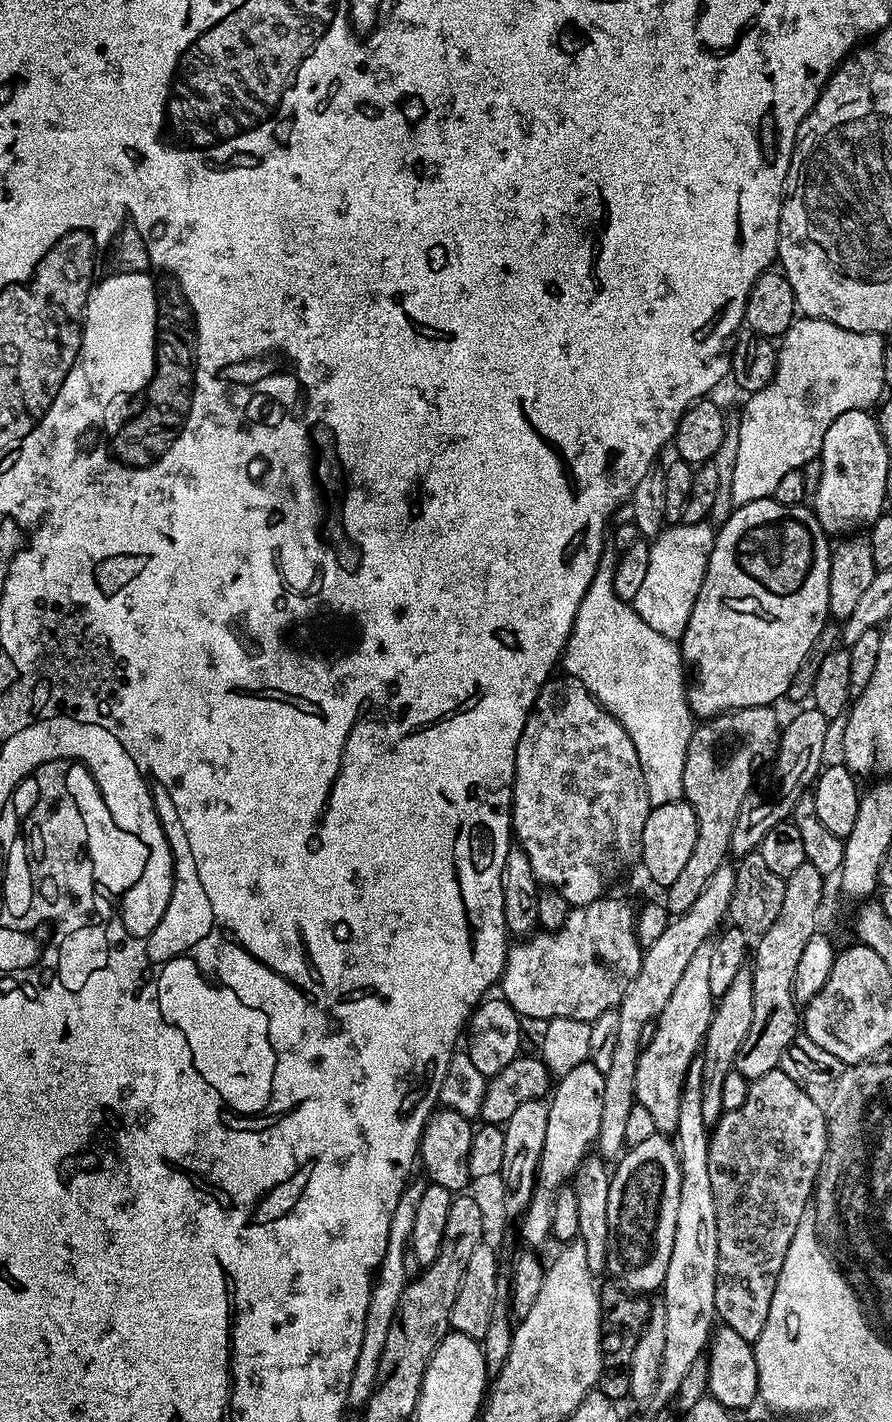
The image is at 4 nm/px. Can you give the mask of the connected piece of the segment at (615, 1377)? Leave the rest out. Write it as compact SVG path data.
M615 1282L607 1283L601 1283L598 1288L600 1311L603 1313L600 1348L604 1352L604 1371L600 1373L598 1391L606 1394L606 1398L613 1402L620 1402L623 1396L627 1397L630 1393L630 1358L644 1324L648 1321L650 1300L647 1295L633 1294Z

